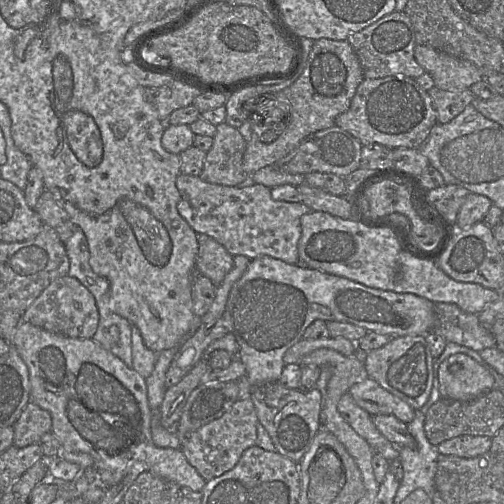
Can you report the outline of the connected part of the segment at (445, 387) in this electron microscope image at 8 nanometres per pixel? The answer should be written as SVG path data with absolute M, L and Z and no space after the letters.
M463 353L444 360L438 370L439 391L443 398L473 400L496 388L492 374Z

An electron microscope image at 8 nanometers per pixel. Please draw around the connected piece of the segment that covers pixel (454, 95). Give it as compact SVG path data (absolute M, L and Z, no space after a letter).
M434 86L428 93L437 112L437 123L440 124L450 122L475 98L470 89L442 90Z

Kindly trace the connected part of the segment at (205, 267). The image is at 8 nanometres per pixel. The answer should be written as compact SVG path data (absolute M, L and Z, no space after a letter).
M198 234L196 272L208 277L217 287L233 268L234 256L223 245L206 234Z

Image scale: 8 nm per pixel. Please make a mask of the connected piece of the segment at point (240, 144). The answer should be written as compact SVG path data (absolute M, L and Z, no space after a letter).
M225 121L218 124L199 177L205 182L225 186L243 182L251 175L243 169L246 143L238 128Z

